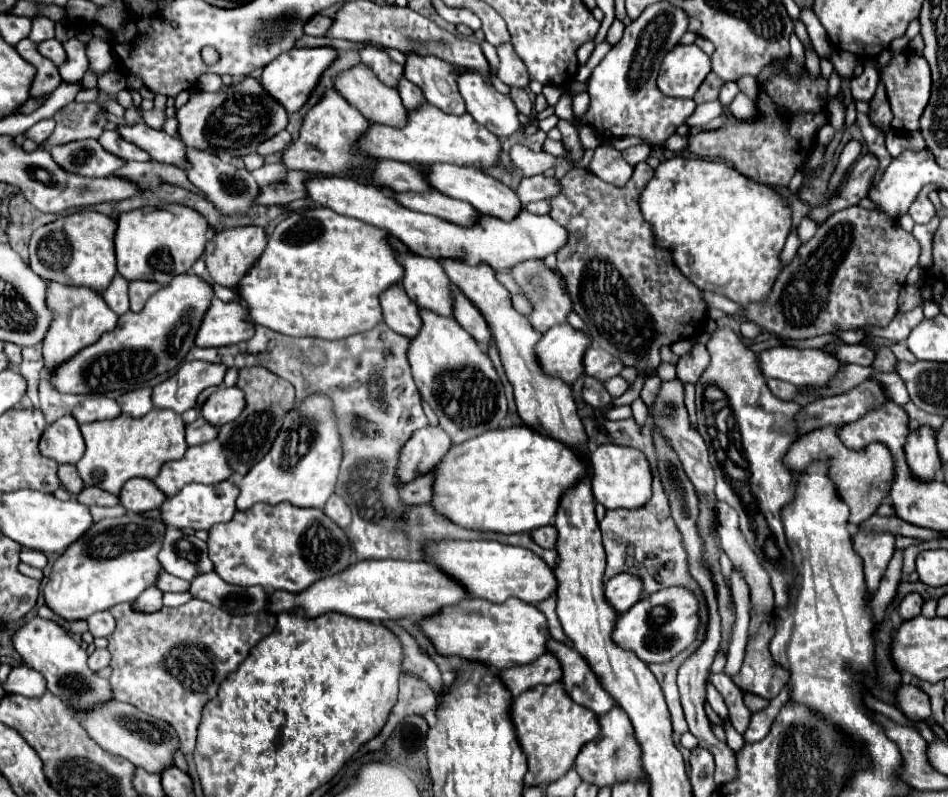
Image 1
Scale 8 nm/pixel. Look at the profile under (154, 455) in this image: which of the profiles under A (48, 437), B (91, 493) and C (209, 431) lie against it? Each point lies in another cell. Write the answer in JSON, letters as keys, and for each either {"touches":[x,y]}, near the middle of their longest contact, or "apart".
{"A":{"touches":[84,444]},"B":{"touches":[101,488]},"C":{"touches":[185,435]}}

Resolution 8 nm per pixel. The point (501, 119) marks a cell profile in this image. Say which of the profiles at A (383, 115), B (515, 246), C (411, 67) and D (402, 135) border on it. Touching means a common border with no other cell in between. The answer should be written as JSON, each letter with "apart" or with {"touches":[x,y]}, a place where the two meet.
{"A":"apart","B":"apart","C":{"touches":[461,94]},"D":{"touches":[481,125]}}

